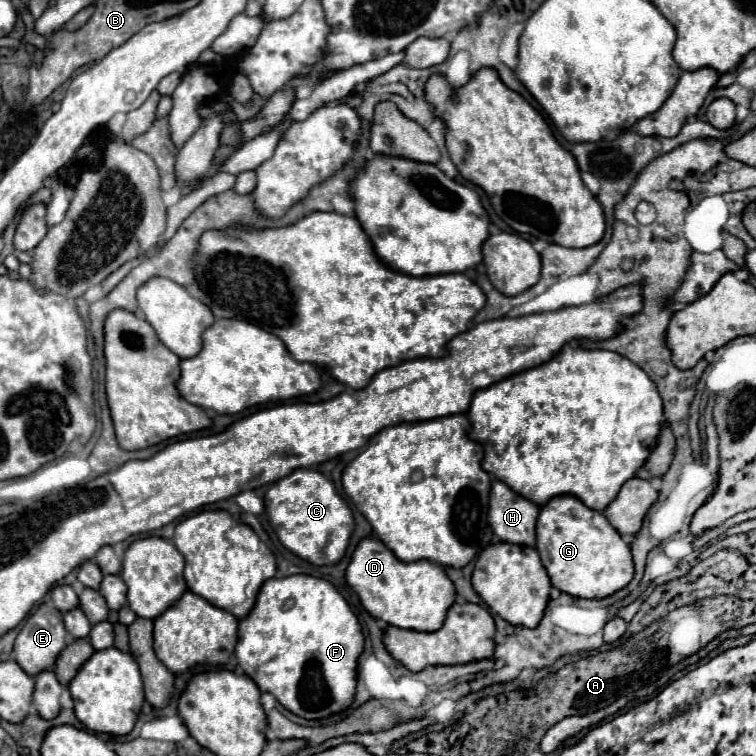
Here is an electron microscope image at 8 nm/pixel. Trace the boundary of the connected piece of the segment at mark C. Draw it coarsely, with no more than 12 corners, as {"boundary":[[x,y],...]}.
{"boundary":[[313,468],[271,484],[277,538],[321,566],[345,556],[353,514]]}

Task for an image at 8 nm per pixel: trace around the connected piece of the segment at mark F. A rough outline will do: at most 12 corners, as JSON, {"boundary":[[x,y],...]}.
{"boundary":[[327,580],[263,582],[243,672],[297,716],[353,702],[365,638]]}

